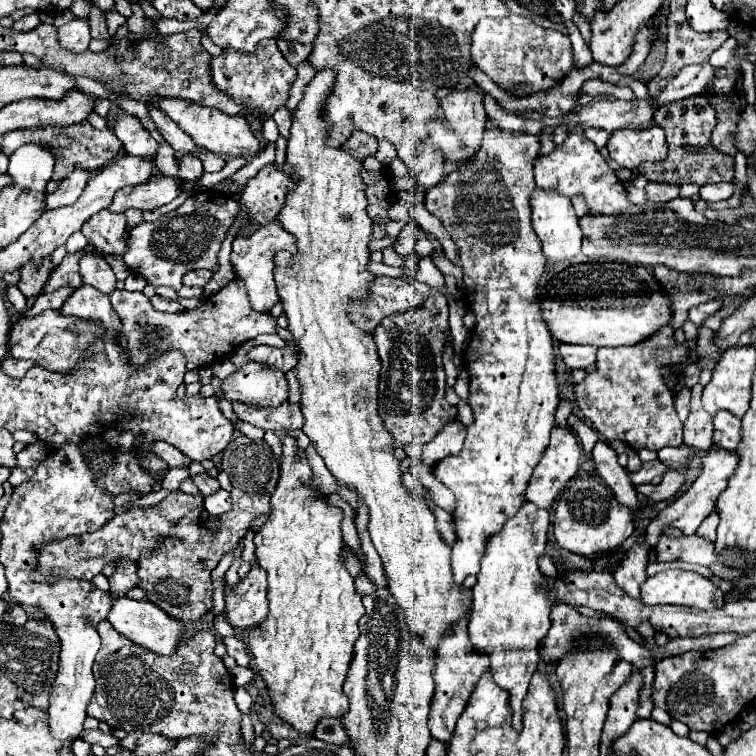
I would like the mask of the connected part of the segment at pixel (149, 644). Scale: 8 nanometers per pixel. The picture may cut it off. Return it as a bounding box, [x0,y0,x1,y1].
[107,597,185,655]

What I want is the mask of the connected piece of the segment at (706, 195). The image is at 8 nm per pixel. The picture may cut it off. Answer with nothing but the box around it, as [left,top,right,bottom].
[699,183,733,205]

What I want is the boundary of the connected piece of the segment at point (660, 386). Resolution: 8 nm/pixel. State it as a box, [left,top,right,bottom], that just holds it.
[575,327,683,451]

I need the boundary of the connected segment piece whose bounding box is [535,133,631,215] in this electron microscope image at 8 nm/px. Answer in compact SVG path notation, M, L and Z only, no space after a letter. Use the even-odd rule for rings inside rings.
M581 133L567 135L565 143L561 147L555 147L555 151L551 155L539 157L539 161L535 163L535 183L537 183L537 187L541 187L545 191L555 189L561 195L567 195L569 199L581 195L587 201L587 207L591 213L611 215L611 213L621 213L621 211L625 211L625 207L631 205L623 183L617 179L613 169L605 163L605 159L597 151L595 143L589 141Z

